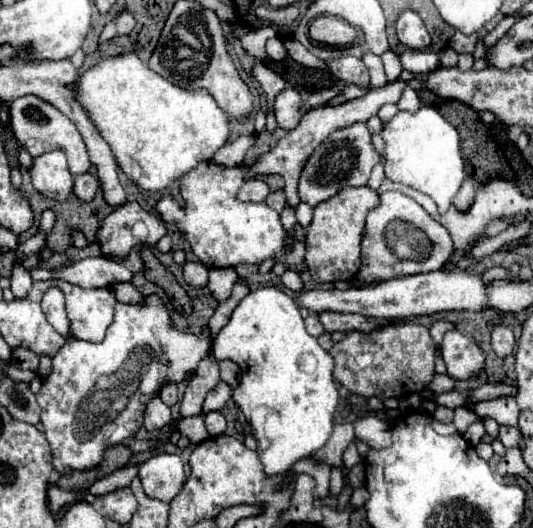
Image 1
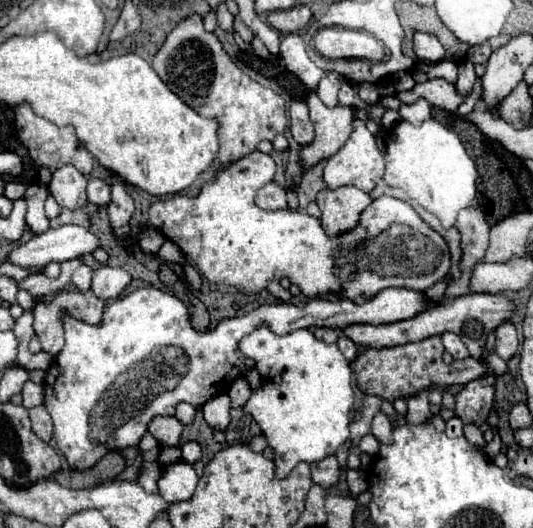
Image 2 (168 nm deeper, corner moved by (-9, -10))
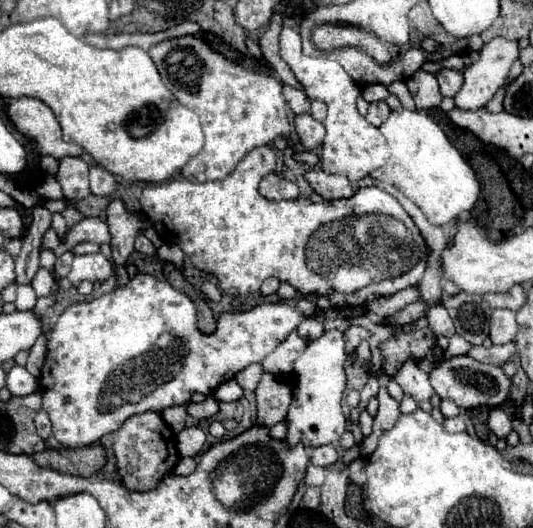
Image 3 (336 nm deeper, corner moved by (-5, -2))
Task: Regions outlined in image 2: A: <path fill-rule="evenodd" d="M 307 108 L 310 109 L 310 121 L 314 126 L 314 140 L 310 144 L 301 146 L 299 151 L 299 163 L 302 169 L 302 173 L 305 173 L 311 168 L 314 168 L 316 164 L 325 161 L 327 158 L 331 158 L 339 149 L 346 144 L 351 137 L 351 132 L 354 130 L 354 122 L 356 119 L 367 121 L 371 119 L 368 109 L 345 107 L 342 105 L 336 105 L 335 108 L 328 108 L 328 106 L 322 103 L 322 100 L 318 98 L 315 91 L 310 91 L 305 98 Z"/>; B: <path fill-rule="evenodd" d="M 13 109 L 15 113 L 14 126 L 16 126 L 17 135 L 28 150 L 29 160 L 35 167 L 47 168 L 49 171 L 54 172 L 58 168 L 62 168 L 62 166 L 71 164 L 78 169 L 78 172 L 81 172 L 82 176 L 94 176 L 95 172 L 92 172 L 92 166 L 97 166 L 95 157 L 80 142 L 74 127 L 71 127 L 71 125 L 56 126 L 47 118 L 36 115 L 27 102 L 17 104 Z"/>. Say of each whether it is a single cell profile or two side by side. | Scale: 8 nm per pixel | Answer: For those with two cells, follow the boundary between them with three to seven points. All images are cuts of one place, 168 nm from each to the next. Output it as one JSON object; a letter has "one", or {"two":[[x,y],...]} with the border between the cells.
{"A":"one","B":"one"}

